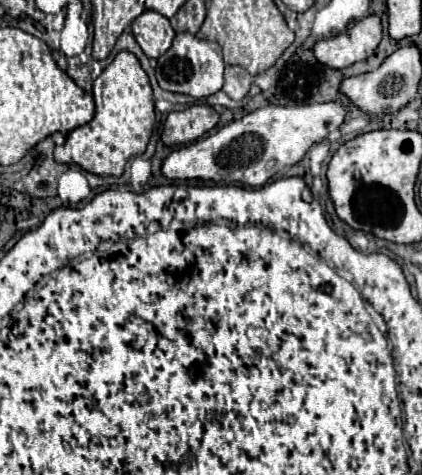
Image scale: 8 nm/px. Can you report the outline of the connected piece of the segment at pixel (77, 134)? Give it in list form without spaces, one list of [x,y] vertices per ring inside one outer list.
[[[120,51],[114,61],[94,81],[92,96],[96,103],[96,115],[90,123],[76,127],[66,135],[66,143],[54,149],[54,159],[66,165],[80,165],[94,175],[124,173],[124,165],[132,155],[142,155],[154,129],[154,97],[148,75],[140,67],[140,61],[130,51]]]

